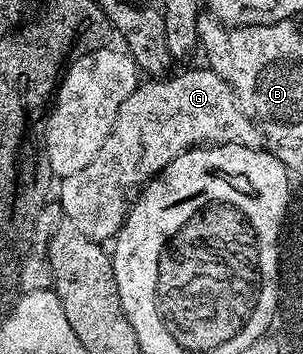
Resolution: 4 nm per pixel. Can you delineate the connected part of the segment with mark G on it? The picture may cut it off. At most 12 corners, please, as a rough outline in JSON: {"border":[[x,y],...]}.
{"border":[[211,67],[140,83],[62,215],[118,236],[139,193],[182,152],[261,146]]}

